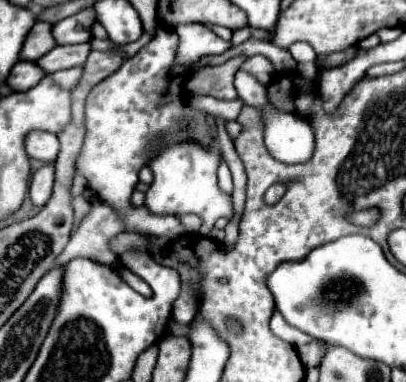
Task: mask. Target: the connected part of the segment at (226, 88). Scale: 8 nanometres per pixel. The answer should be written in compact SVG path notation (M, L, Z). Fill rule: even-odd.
M239 55L222 65L216 67L206 67L196 73L186 83L188 95L212 95L216 99L226 99L232 101L236 99L236 89L234 87L234 76L247 56Z

